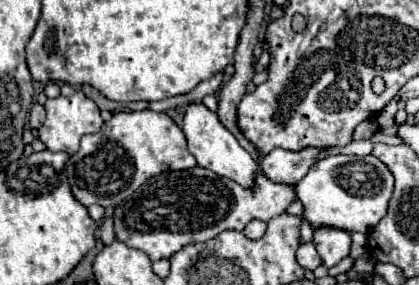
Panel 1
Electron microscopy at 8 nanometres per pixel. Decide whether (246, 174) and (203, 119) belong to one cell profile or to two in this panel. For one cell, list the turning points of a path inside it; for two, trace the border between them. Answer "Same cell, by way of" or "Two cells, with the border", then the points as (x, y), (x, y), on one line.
Same cell, by way of (195, 137)

